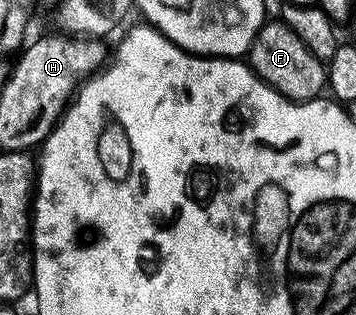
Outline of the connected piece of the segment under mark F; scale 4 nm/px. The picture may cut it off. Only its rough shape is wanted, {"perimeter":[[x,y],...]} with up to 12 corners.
{"perimeter":[[278,19],[267,20],[248,65],[294,102],[317,98],[325,62]]}

